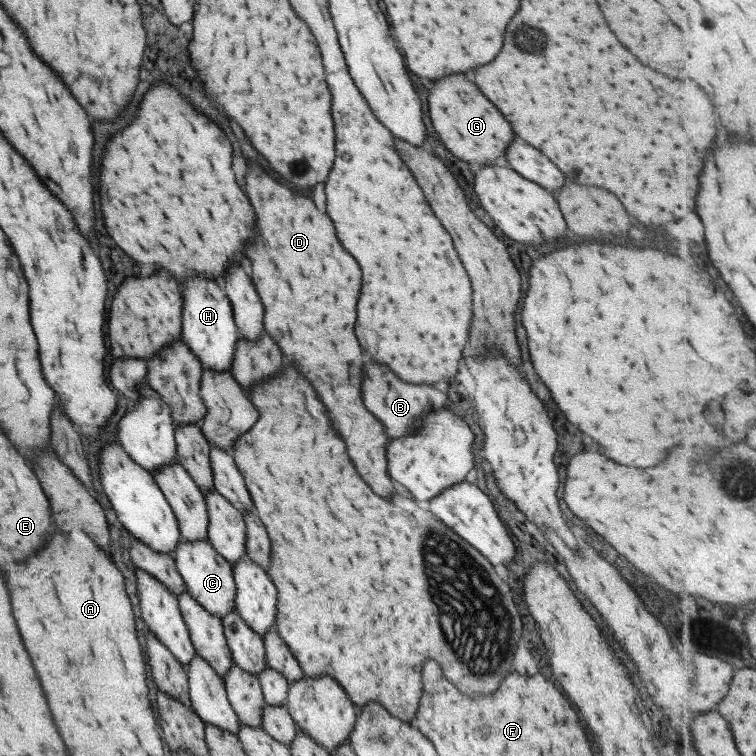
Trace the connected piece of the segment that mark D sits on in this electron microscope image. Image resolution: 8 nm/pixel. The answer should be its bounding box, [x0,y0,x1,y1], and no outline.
[246,164,394,498]

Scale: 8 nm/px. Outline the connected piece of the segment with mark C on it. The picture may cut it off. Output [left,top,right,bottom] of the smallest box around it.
[172,538,237,619]

